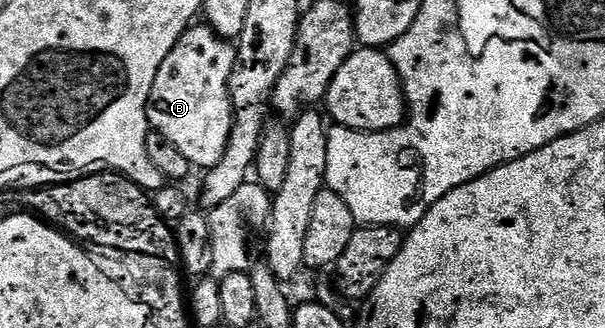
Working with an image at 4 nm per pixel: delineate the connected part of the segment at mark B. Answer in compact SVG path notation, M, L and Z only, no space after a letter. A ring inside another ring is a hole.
M191 25L178 38L178 43L168 52L164 64L156 72L156 80L152 84L150 105L148 107L150 125L159 130L184 156L188 156L191 167L211 168L220 164L229 146L230 133L233 130L234 110L230 101L229 78L232 76L235 57L235 47L225 38L219 38L218 33L209 25Z

